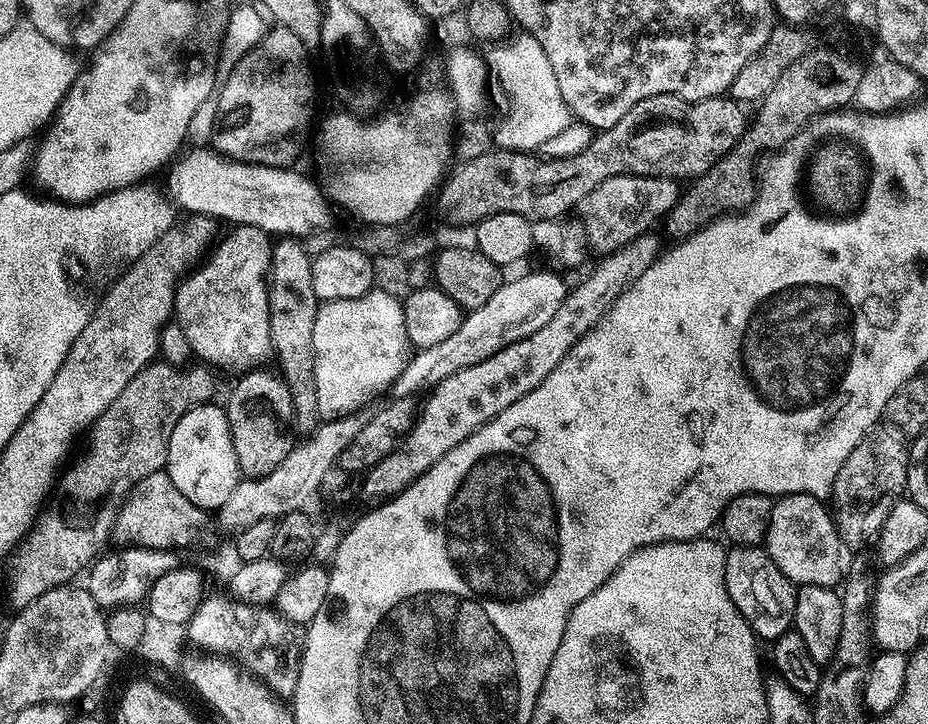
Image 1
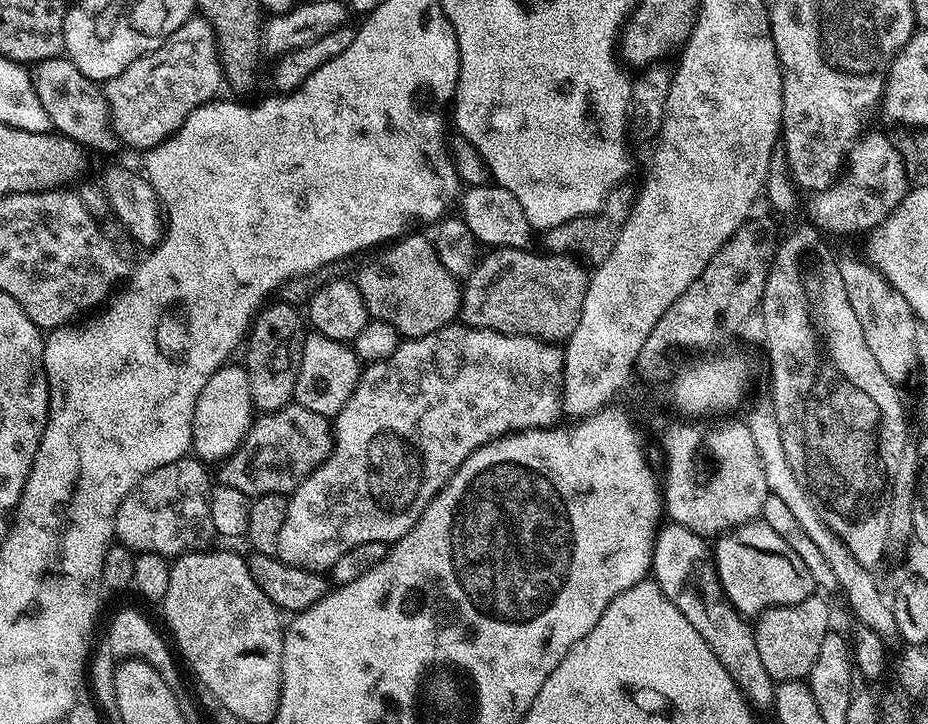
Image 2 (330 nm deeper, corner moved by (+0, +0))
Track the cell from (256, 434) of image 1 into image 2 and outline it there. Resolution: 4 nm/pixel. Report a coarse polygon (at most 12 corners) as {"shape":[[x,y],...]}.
{"shape":[[265,303],[242,367],[260,414],[293,403],[306,320]]}

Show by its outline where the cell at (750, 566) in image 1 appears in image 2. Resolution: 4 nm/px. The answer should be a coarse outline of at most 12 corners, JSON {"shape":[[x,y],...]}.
{"shape":[[820,594],[754,620],[773,682],[804,680],[830,631]]}

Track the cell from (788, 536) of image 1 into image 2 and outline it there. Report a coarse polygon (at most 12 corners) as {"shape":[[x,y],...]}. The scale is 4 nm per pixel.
{"shape":[[763,522],[719,537],[726,598],[748,618],[817,591]]}

